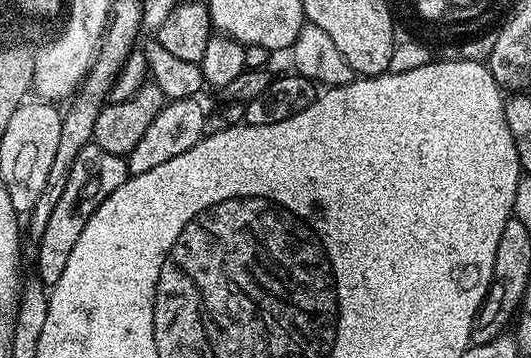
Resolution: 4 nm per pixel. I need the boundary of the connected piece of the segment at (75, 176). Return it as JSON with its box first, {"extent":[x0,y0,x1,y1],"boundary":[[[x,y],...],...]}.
{"extent":[35,144,128,287],"boundary":[[[96,144],[82,147],[78,151],[78,159],[74,159],[74,167],[70,167],[70,179],[66,179],[66,187],[62,191],[62,199],[58,199],[54,212],[50,215],[50,223],[46,223],[46,231],[42,231],[40,244],[35,246],[35,276],[46,287],[54,286],[62,279],[62,271],[66,271],[66,259],[70,259],[70,251],[74,251],[74,243],[78,243],[78,235],[82,235],[82,227],[98,211],[98,207],[122,183],[128,180],[128,162],[124,157],[114,155],[110,151],[102,151]]]}

